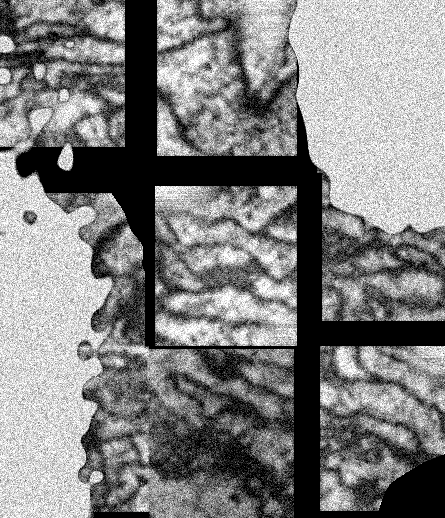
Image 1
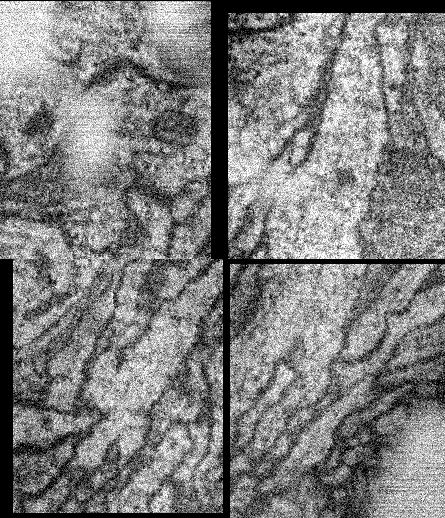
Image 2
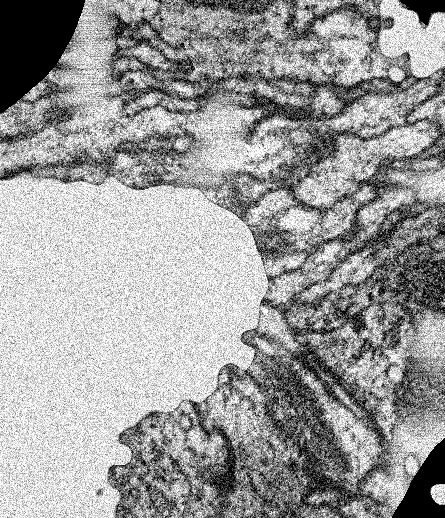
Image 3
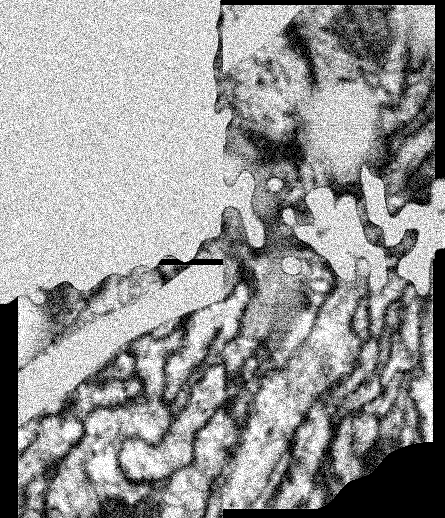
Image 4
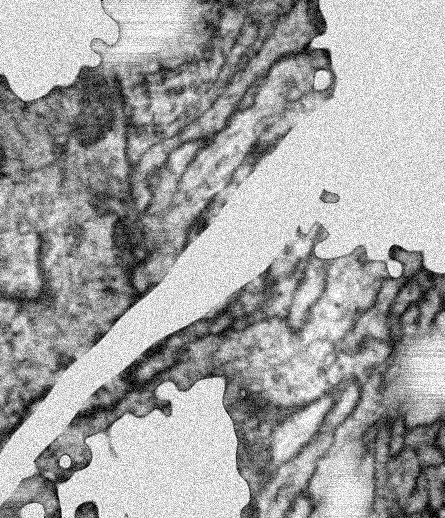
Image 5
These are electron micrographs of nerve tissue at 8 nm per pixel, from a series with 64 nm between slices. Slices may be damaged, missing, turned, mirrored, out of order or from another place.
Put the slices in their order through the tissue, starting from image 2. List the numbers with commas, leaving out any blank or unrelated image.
2, 5, 1, 4, 3

